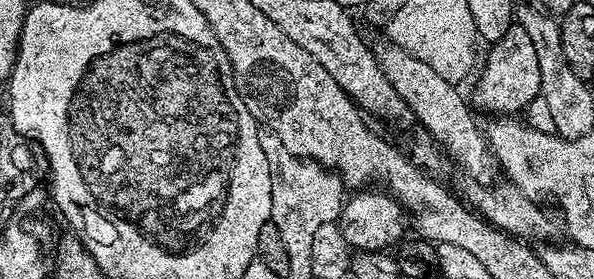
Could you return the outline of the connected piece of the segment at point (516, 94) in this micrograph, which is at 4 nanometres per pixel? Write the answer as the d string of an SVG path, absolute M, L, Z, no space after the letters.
M517 26L510 28L508 34L504 34L504 38L497 41L493 45L494 48L490 53L485 53L484 63L481 65L480 71L477 73L474 84L474 100L472 96L472 104L475 109L483 108L486 112L494 112L495 117L498 118L510 118L515 114L522 114L526 107L529 106L533 100L537 101L540 96L540 65L538 65L536 59L536 49L532 47L532 38L528 38L528 34L524 34L524 30Z

